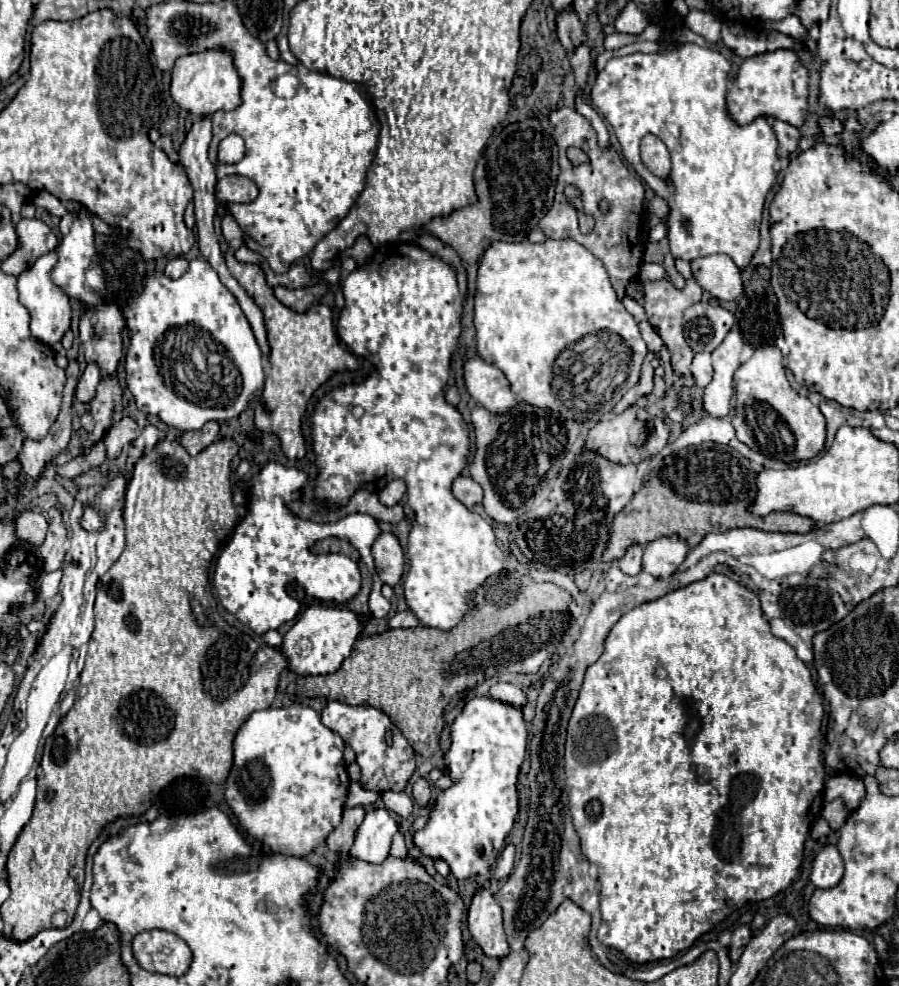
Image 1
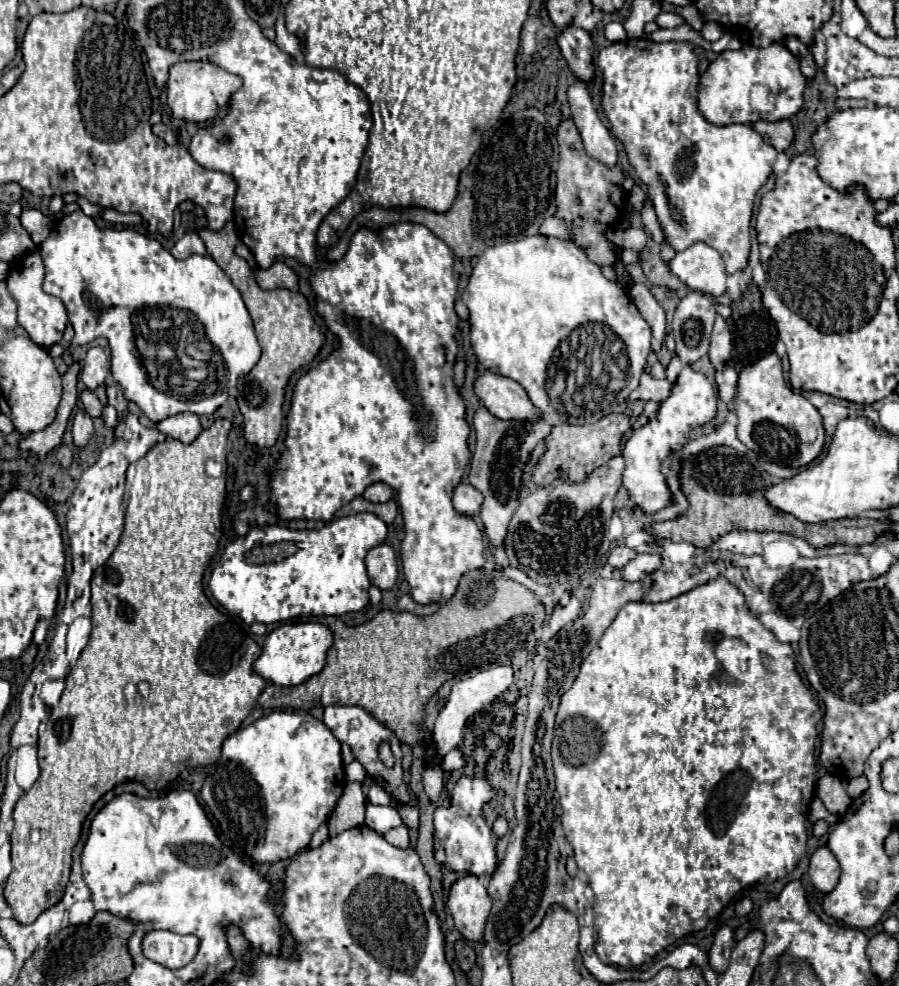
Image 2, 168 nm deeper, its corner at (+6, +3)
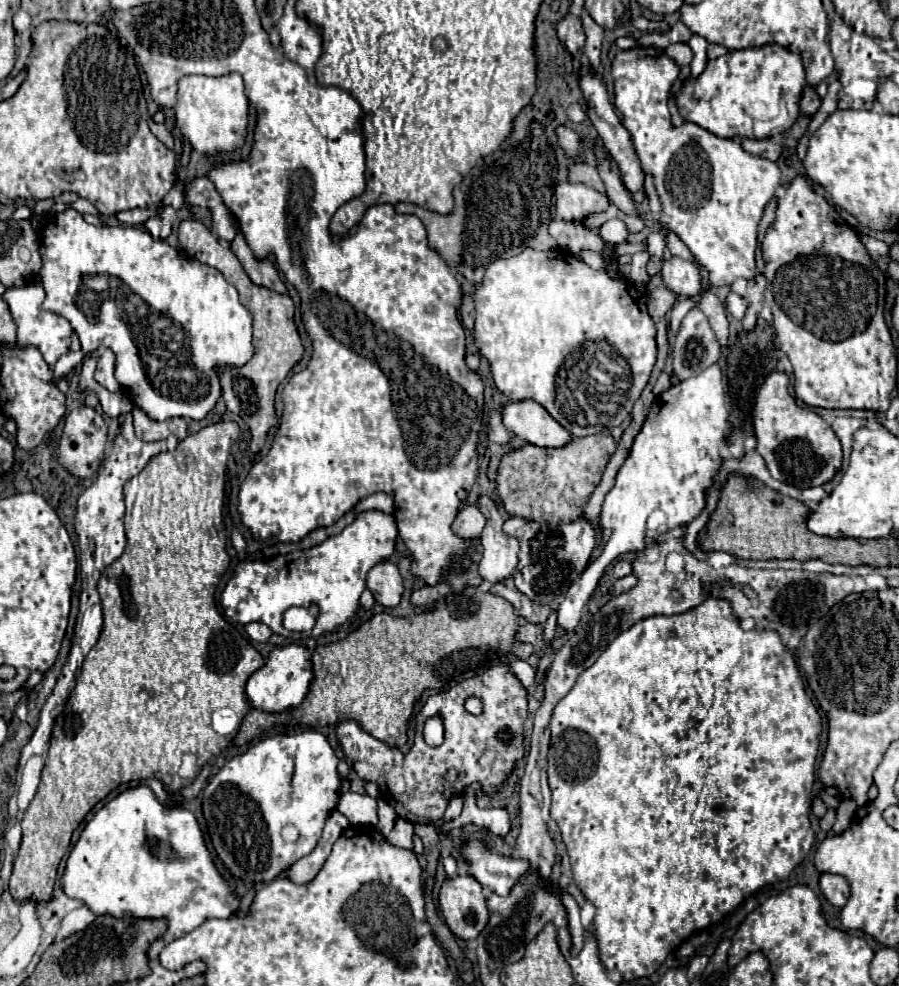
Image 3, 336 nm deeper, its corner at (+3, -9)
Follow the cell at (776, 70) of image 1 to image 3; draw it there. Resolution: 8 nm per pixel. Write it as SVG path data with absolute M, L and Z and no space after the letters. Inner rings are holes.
M765 44L731 50L721 58L709 60L697 78L689 76L683 82L675 94L675 102L685 122L699 124L721 138L751 138L753 119L770 120L777 116L779 97L785 100L789 112L789 120L783 130L789 128L799 116L799 98L805 84L801 56L779 44Z

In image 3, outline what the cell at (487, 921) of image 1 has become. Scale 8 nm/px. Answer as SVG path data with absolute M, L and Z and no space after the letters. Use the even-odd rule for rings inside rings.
M471 876L447 878L439 890L439 910L449 930L463 938L477 938L487 926L487 900L481 894L481 884Z

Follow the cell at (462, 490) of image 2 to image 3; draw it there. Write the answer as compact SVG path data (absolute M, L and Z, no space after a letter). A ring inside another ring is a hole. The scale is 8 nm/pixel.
M463 506L451 528L459 538L475 540L483 532L483 526L485 526L485 516L477 510L477 506Z

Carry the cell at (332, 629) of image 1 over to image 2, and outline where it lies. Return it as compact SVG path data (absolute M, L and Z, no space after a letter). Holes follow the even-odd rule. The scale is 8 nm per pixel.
M286 622L272 630L264 642L260 658L254 662L254 672L262 678L280 684L280 686L296 686L318 674L326 664L326 654L332 648L334 634L322 622Z

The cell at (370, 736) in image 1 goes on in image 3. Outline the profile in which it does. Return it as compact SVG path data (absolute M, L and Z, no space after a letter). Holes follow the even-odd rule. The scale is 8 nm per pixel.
M497 664L497 666L491 666L489 670L485 670L479 676L463 680L461 684L449 688L447 692L439 692L435 696L429 696L425 706L415 716L415 722L417 722L415 724L415 742L413 742L413 746L407 754L375 740L373 736L363 732L357 722L351 722L351 720L345 720L345 722L337 724L337 738L339 738L339 744L345 752L345 760L351 762L357 776L361 780L375 782L379 786L381 798L385 796L385 800L393 806L393 810L397 812L399 818L405 818L413 824L417 824L417 822L433 824L433 822L439 822L443 818L449 800L453 796L461 796L469 788L471 782L479 782L483 794L499 792L503 782L511 776L515 764L523 758L523 752L525 752L523 750L523 720L525 720L525 716L527 716L527 692L525 692L525 688L519 684L517 676L509 670L507 664ZM469 696L481 698L483 712L479 716L469 714L463 708L463 702ZM431 712L437 712L439 716L443 716L443 722L445 722L445 742L439 748L431 748L423 740L423 724L431 716ZM503 728L509 728L513 732L513 742L499 740L497 732L501 732Z

